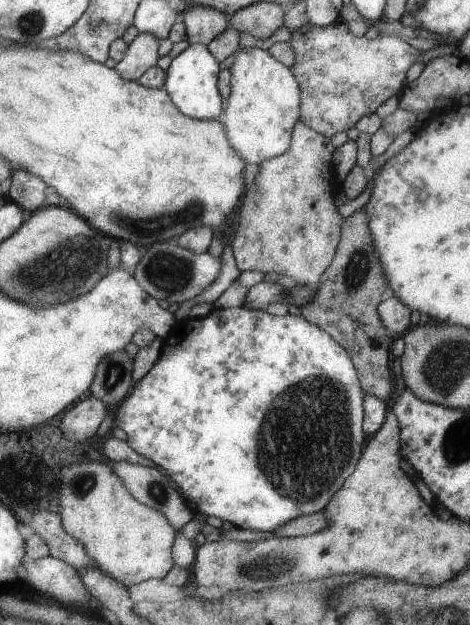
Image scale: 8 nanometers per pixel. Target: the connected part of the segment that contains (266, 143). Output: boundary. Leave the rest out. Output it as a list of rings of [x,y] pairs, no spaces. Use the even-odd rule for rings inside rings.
[[[241,49],[231,72],[231,93],[222,113],[228,140],[246,164],[261,164],[292,147],[292,133],[300,121],[300,84],[287,65],[276,60],[268,50]]]

